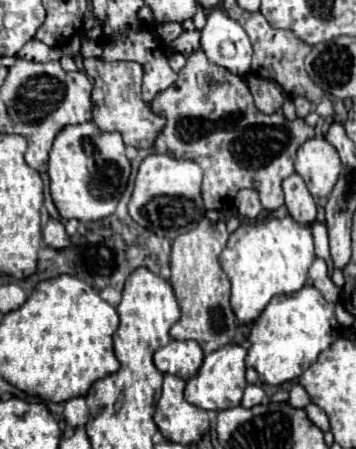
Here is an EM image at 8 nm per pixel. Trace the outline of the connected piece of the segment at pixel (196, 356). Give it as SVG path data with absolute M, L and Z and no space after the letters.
M171 340L167 346L155 352L155 366L163 374L173 374L183 380L189 380L197 374L203 362L203 352L195 340Z

